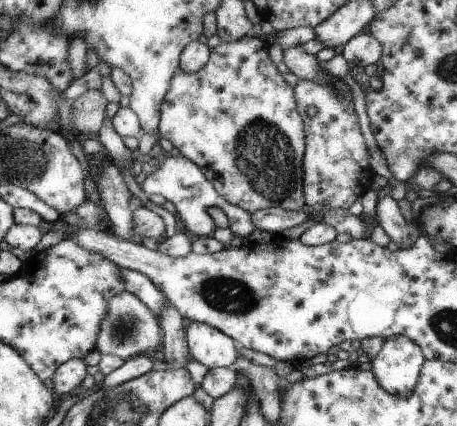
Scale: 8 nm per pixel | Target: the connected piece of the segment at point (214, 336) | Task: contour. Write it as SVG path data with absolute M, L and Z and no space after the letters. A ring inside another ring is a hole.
M192 321L185 334L189 354L209 370L231 367L238 361L242 344L224 332L208 324Z

